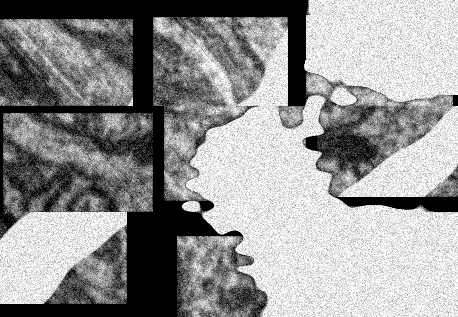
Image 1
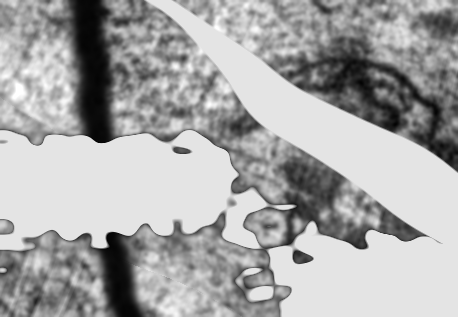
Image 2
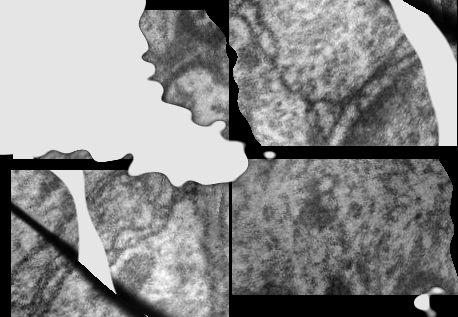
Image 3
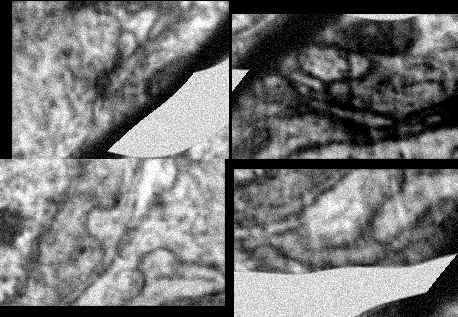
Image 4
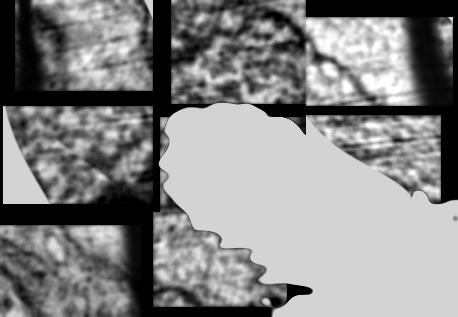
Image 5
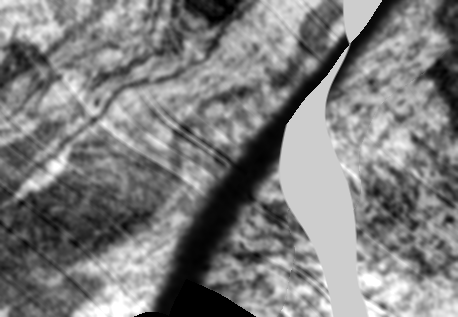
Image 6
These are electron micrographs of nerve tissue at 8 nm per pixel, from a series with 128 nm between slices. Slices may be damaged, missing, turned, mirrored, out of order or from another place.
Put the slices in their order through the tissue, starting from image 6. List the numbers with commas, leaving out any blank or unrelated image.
6, 2, 5, 1, 3, 4

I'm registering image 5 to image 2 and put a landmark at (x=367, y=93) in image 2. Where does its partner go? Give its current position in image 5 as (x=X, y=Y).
(x=257, y=34)

